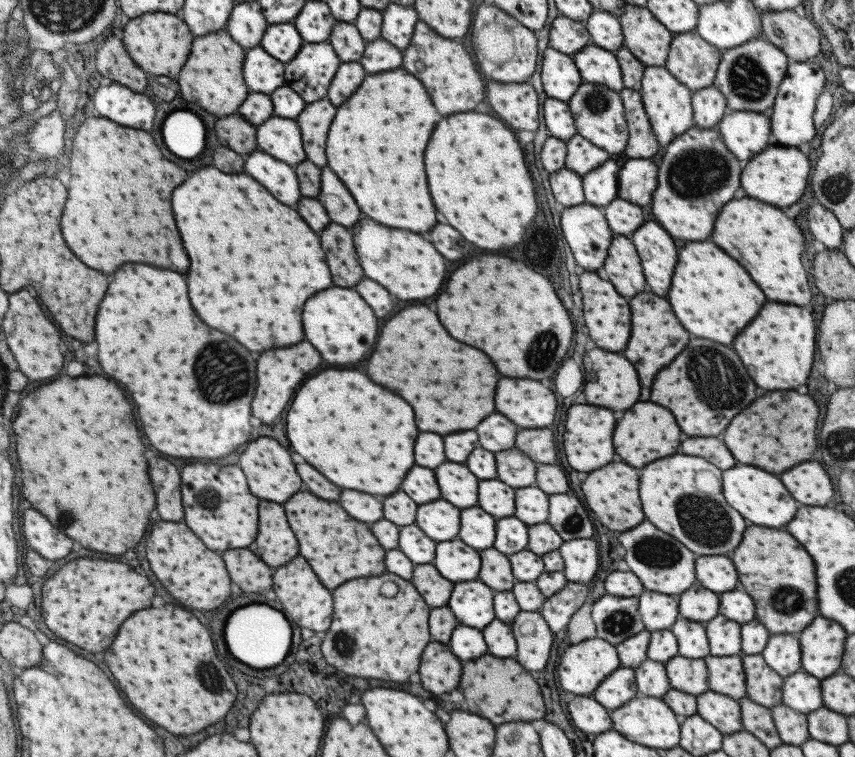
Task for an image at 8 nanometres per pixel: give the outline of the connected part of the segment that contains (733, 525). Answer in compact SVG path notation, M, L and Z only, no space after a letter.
M673 454L643 466L639 476L639 498L645 518L689 548L695 556L715 556L733 550L745 530L743 518L729 508L721 496L721 470L697 456Z

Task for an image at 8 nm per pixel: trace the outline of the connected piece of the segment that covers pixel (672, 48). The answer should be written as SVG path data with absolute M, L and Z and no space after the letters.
M695 30L683 34L674 34L672 35L672 41L669 43L664 67L679 83L684 84L683 86L693 93L701 88L711 86L721 54L717 49L705 40L701 40Z

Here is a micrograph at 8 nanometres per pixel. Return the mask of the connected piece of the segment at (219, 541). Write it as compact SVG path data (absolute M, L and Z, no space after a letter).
M189 464L181 468L181 502L185 524L209 550L245 548L257 534L257 498L249 494L239 466Z

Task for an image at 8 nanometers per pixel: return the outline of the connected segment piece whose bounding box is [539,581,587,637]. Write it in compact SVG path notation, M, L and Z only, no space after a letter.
M568 581L561 590L543 601L539 614L556 637L561 635L571 615L584 603L585 596L587 596L585 583Z

